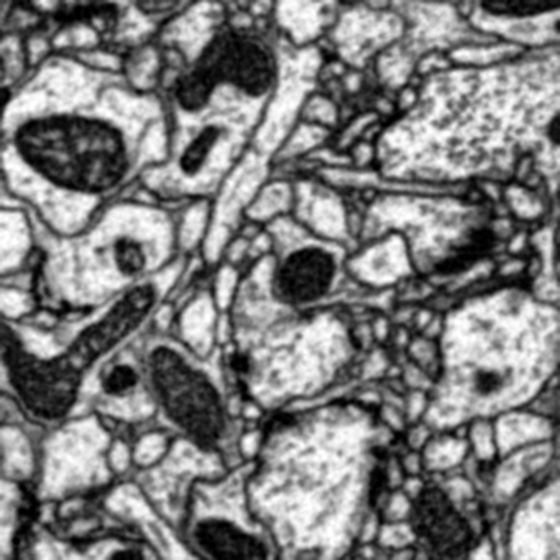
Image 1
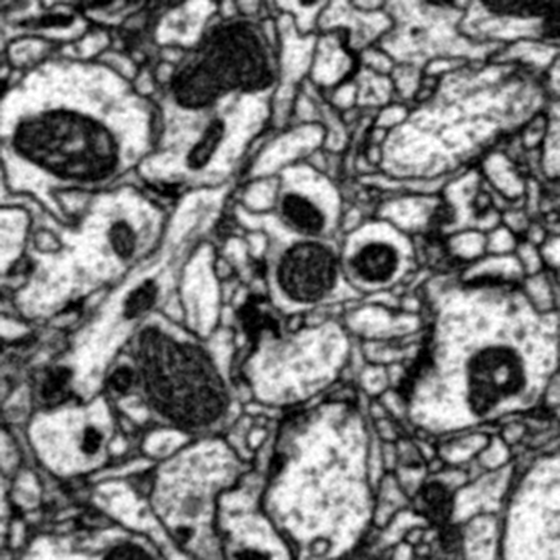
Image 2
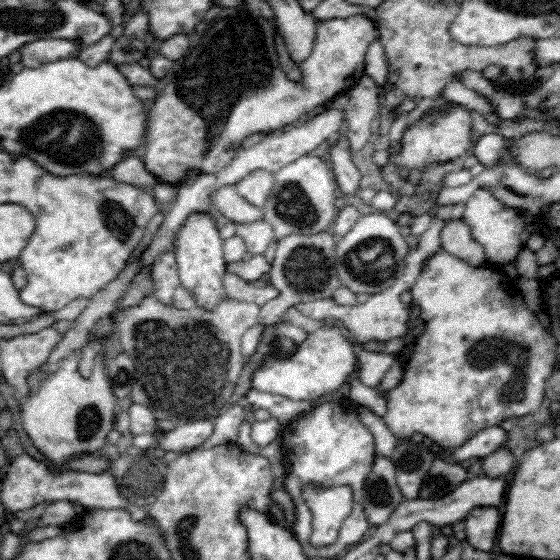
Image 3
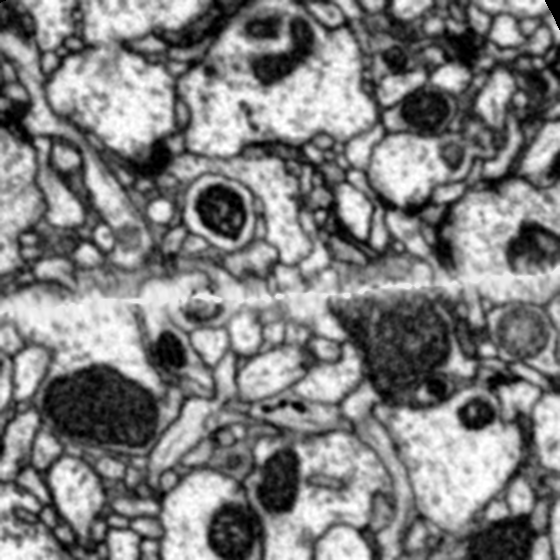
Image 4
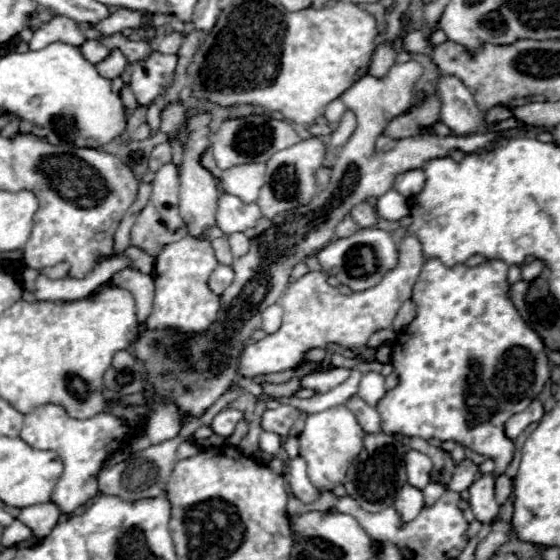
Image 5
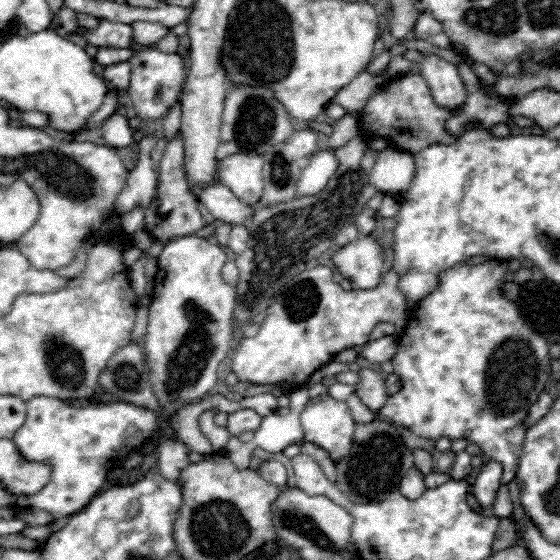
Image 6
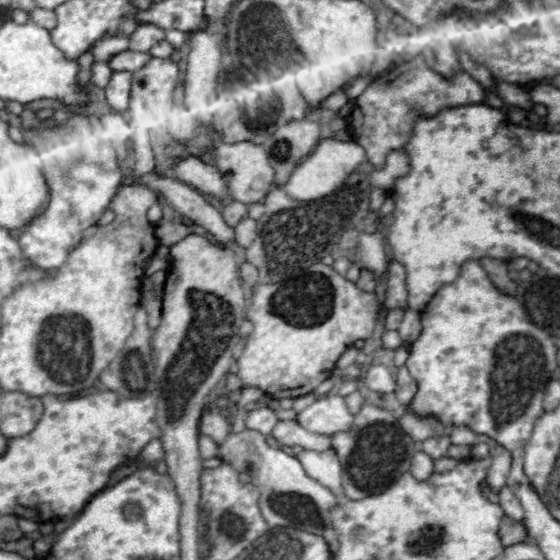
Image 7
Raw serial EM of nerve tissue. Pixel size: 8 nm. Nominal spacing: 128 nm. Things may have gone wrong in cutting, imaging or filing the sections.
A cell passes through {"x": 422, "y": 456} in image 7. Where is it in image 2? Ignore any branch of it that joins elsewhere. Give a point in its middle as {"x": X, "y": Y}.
{"x": 404, "y": 553}

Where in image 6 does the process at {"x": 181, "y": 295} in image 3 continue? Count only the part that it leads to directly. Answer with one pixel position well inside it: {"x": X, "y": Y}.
{"x": 231, "y": 274}

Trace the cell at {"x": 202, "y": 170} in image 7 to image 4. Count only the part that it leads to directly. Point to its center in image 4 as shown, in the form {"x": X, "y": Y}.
{"x": 245, "y": 331}

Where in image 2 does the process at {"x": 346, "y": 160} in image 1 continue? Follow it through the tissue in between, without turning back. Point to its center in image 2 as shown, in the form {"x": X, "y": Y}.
{"x": 363, "y": 165}

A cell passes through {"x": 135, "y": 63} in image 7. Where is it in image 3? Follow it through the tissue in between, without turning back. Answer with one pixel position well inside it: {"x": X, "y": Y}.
{"x": 34, "y": 55}

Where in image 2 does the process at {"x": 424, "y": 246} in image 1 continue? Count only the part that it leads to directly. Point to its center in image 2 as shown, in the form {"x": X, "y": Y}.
{"x": 412, "y": 213}

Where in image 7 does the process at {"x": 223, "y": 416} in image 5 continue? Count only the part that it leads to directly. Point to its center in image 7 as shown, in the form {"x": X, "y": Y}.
{"x": 263, "y": 420}

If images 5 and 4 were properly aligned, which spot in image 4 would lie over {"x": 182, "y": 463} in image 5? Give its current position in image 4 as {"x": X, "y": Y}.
{"x": 493, "y": 298}

